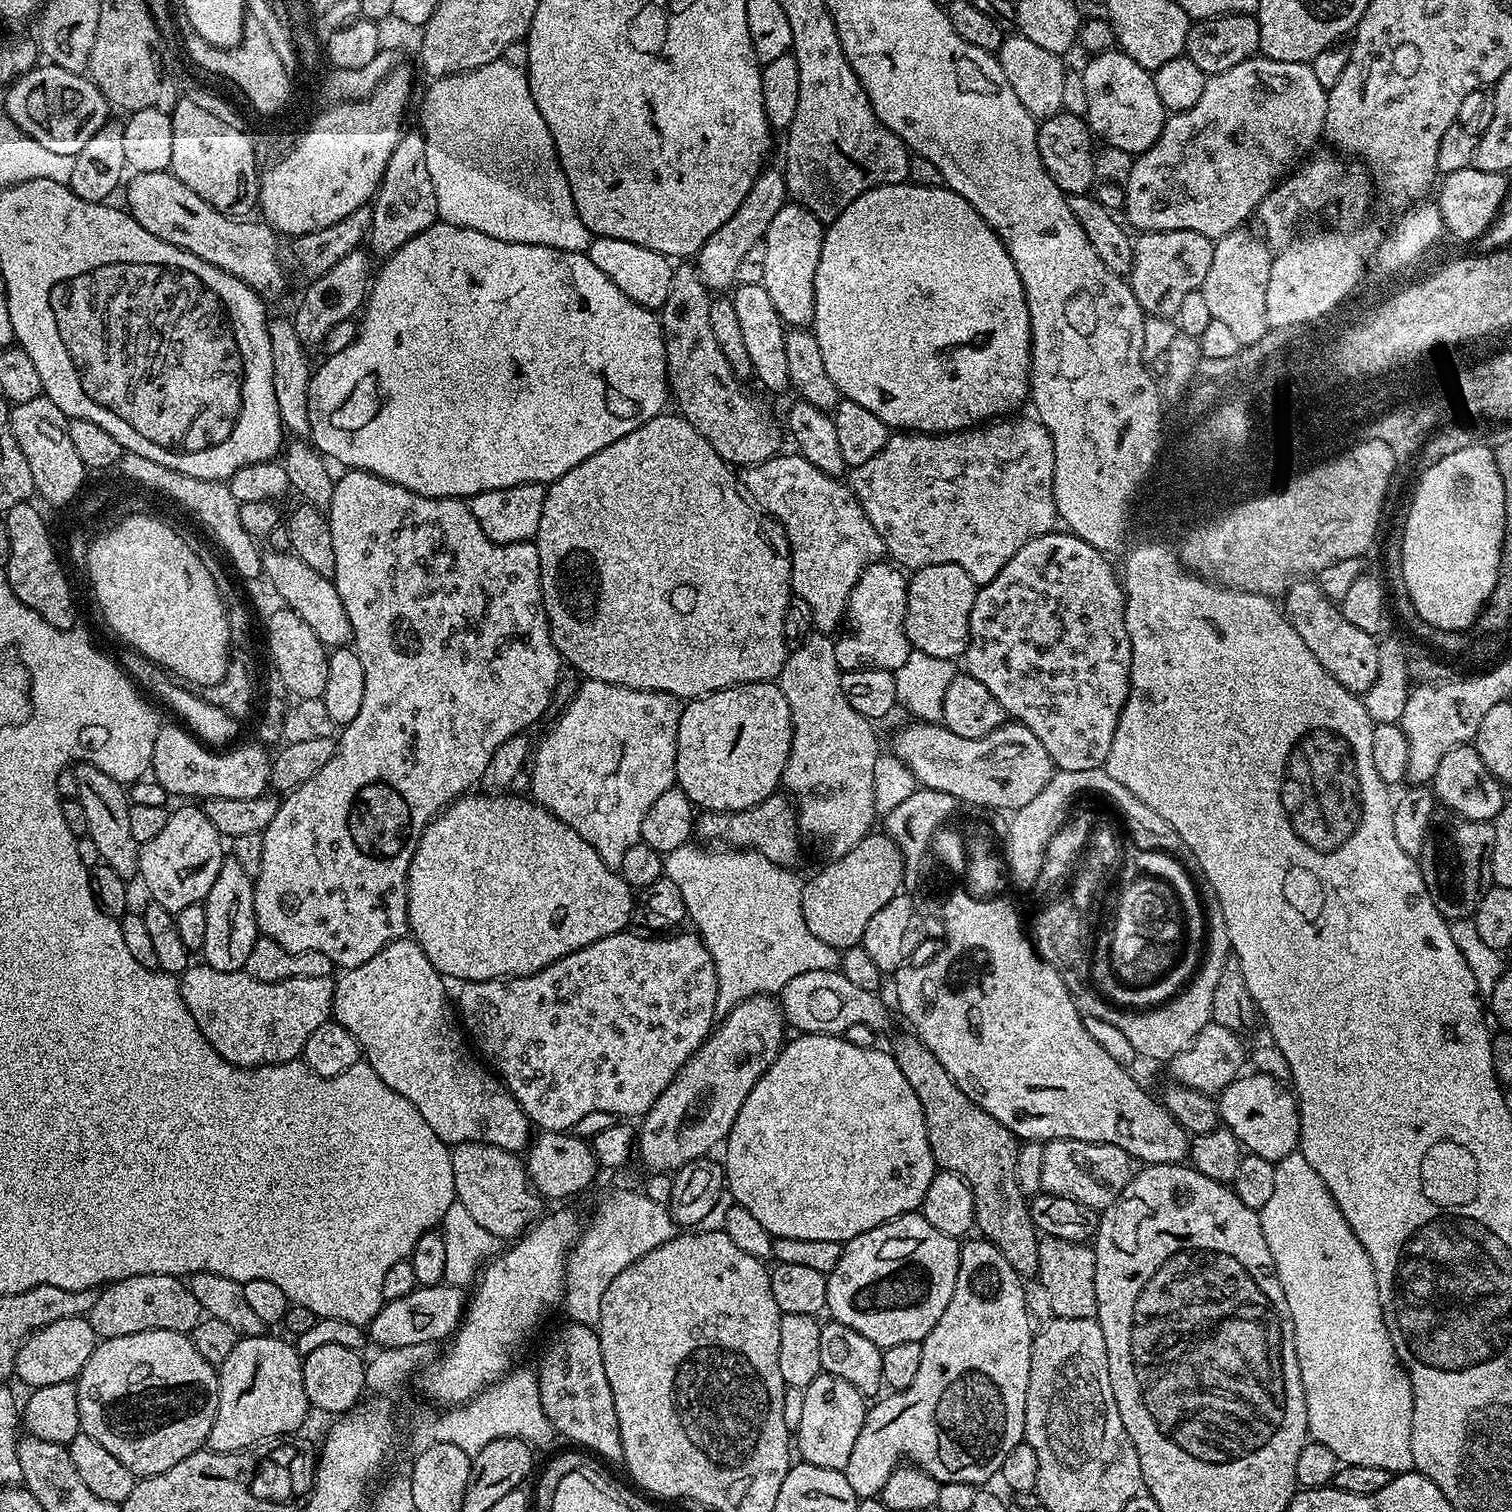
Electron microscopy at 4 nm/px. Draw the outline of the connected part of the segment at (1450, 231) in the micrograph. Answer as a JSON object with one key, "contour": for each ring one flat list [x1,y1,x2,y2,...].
{"contour":[[1475,166,1466,170,1454,170,1454,174,1443,177,1439,181,1434,203,1440,212,1447,235,1452,235,1456,240,1477,241,1495,223,1501,209,1505,207,1508,179,1503,172,1487,172,1478,170]]}

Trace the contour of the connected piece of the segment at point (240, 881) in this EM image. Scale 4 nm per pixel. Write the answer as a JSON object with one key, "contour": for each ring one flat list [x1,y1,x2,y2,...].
{"contour":[[226,858,222,862,222,870,218,870,214,886,210,886,210,894,202,903,206,910,203,963,223,972,241,971,246,958,250,958,250,950,254,950,254,942,258,939,254,918,254,877,246,874,246,870,242,870,236,860]]}

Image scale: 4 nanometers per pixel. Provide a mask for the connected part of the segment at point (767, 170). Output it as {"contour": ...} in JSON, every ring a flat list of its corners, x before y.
{"contour":[[765,167,754,182,754,186,750,186,750,194,744,199,742,206,738,206,736,213,726,222,722,222,722,226,718,226,718,230,714,230,710,238,706,238,706,242,696,253,694,257,696,273,702,278,705,287,709,290,715,288,728,290,736,284,736,275,742,257,749,252,750,246,763,241,774,214,778,214,778,210,782,210,782,206,789,203,789,200,783,171,779,167]]}

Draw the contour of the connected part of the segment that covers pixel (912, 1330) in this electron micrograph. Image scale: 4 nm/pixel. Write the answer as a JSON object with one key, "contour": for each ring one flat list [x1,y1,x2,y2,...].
{"contour":[[919,1211,907,1212,882,1226,874,1226,874,1230,866,1230,862,1234,858,1234,841,1247,838,1266,834,1266,834,1270,827,1273,826,1308,829,1313,832,1311,831,1319,842,1326,850,1326,850,1330,858,1330,858,1334,870,1338,870,1342,874,1342,881,1350,890,1346,898,1346,902,1342,923,1342,930,1334,930,1330,934,1330,938,1318,942,1318,946,1306,950,1306,950,1294,954,1294,954,1282,958,1282,960,1246,961,1241,957,1237,942,1234,942,1230,930,1226,930,1222,926,1222,926,1218]]}

